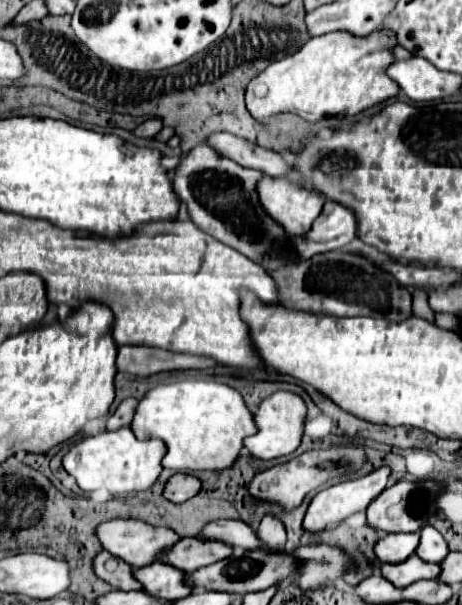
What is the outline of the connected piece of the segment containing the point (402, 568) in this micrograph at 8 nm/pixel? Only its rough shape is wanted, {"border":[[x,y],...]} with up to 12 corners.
{"border":[[415,554],[399,564],[383,564],[383,576],[397,588],[435,580],[437,564]]}

